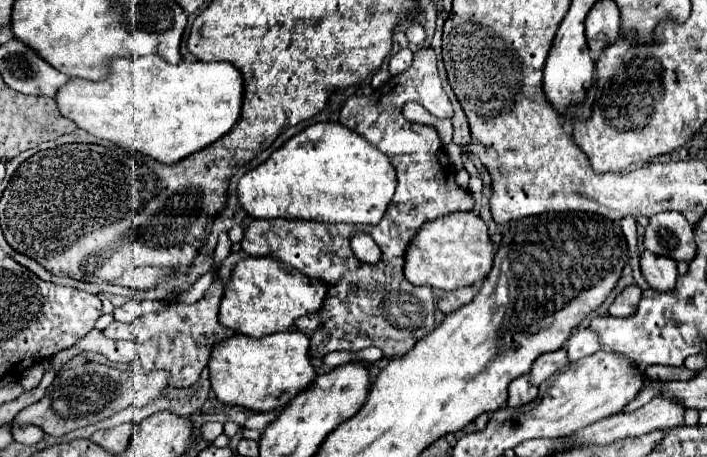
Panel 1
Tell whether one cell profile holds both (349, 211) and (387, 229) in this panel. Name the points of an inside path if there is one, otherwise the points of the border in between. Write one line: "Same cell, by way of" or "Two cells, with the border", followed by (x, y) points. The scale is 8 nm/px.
Two cells, with the border (296, 222), (363, 224), (365, 227), (374, 227), (383, 220), (389, 208), (389, 203), (393, 200), (398, 183), (396, 173)

